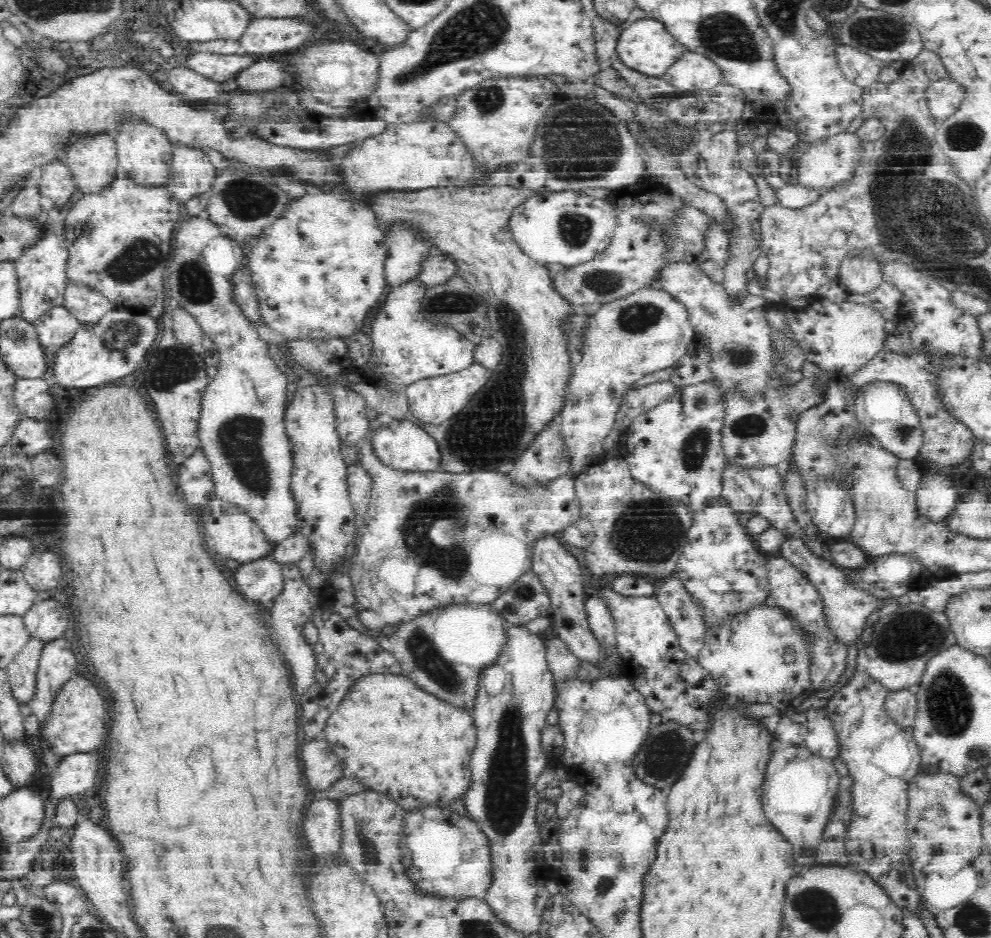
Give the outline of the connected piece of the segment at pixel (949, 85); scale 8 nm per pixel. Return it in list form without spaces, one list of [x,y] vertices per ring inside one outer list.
[[[950,76],[932,83],[927,90],[930,113],[939,121],[954,114],[965,98],[965,87]]]

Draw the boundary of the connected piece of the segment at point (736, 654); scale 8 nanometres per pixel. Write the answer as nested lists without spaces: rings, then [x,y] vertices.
[[[761,602],[760,605],[749,606],[748,609],[741,610],[740,612],[726,613],[725,616],[718,616],[714,623],[708,623],[706,626],[706,636],[704,636],[704,644],[697,654],[699,663],[708,672],[711,672],[713,679],[716,681],[718,690],[721,694],[730,694],[730,696],[736,696],[736,698],[744,698],[744,700],[756,700],[756,702],[762,702],[762,704],[772,704],[776,710],[786,710],[789,713],[793,707],[799,707],[802,711],[806,711],[819,701],[818,696],[815,695],[815,691],[812,686],[811,679],[811,664],[814,658],[814,646],[815,646],[815,635],[811,632],[811,629],[804,627],[800,624],[800,621],[796,620],[794,616],[786,609],[768,602]]]

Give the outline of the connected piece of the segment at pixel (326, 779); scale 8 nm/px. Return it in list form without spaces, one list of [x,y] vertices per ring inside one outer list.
[[[324,742],[306,744],[302,752],[302,762],[306,764],[304,766],[306,784],[316,793],[327,791],[338,780],[344,778],[338,758],[332,756],[332,750]]]

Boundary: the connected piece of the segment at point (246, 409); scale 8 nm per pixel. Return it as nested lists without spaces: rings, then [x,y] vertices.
[[[204,214],[183,216],[173,235],[173,259],[170,272],[165,279],[167,302],[173,308],[182,308],[193,314],[202,330],[219,349],[217,373],[203,390],[199,439],[204,454],[210,460],[216,494],[225,502],[241,509],[246,516],[254,519],[256,525],[271,544],[301,539],[299,530],[303,522],[299,518],[299,504],[295,501],[292,480],[296,474],[296,450],[294,441],[287,433],[285,413],[287,411],[289,378],[269,351],[268,337],[249,318],[234,300],[231,278],[212,272],[200,272],[198,258],[212,238],[222,236],[221,228]]]

